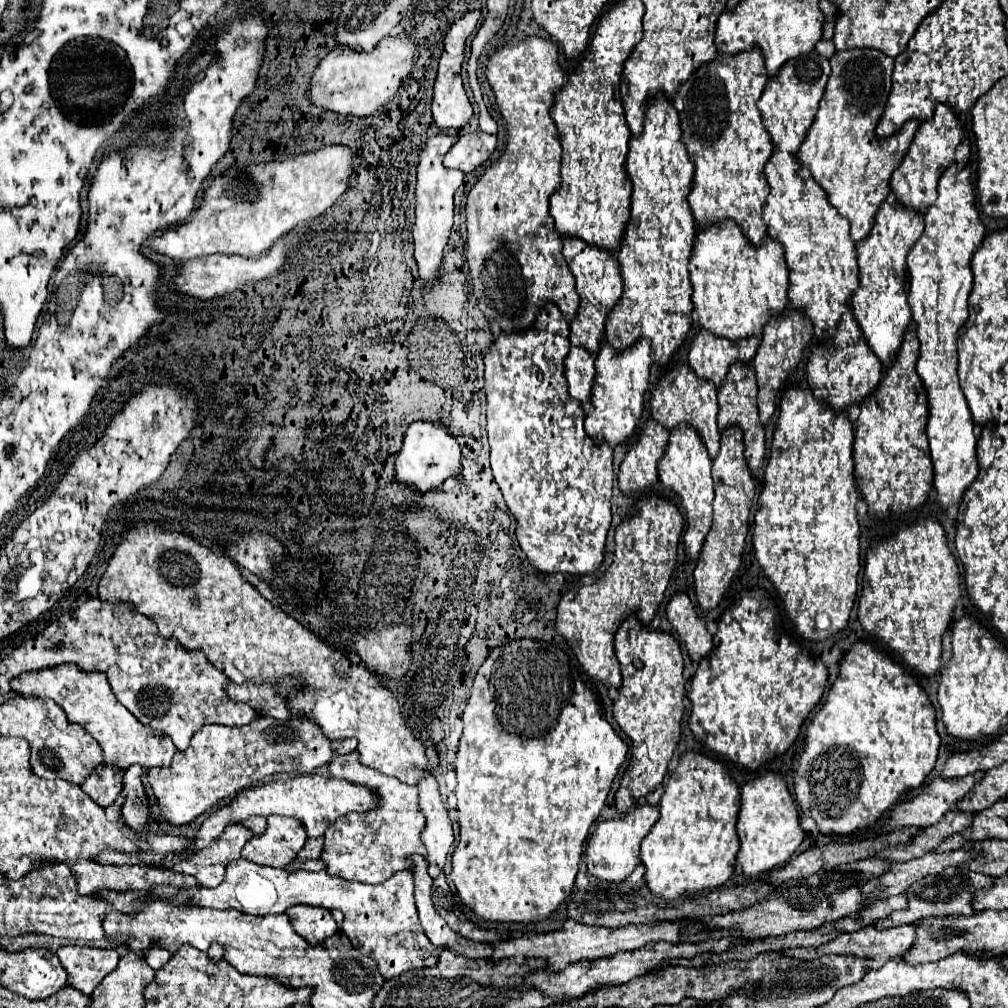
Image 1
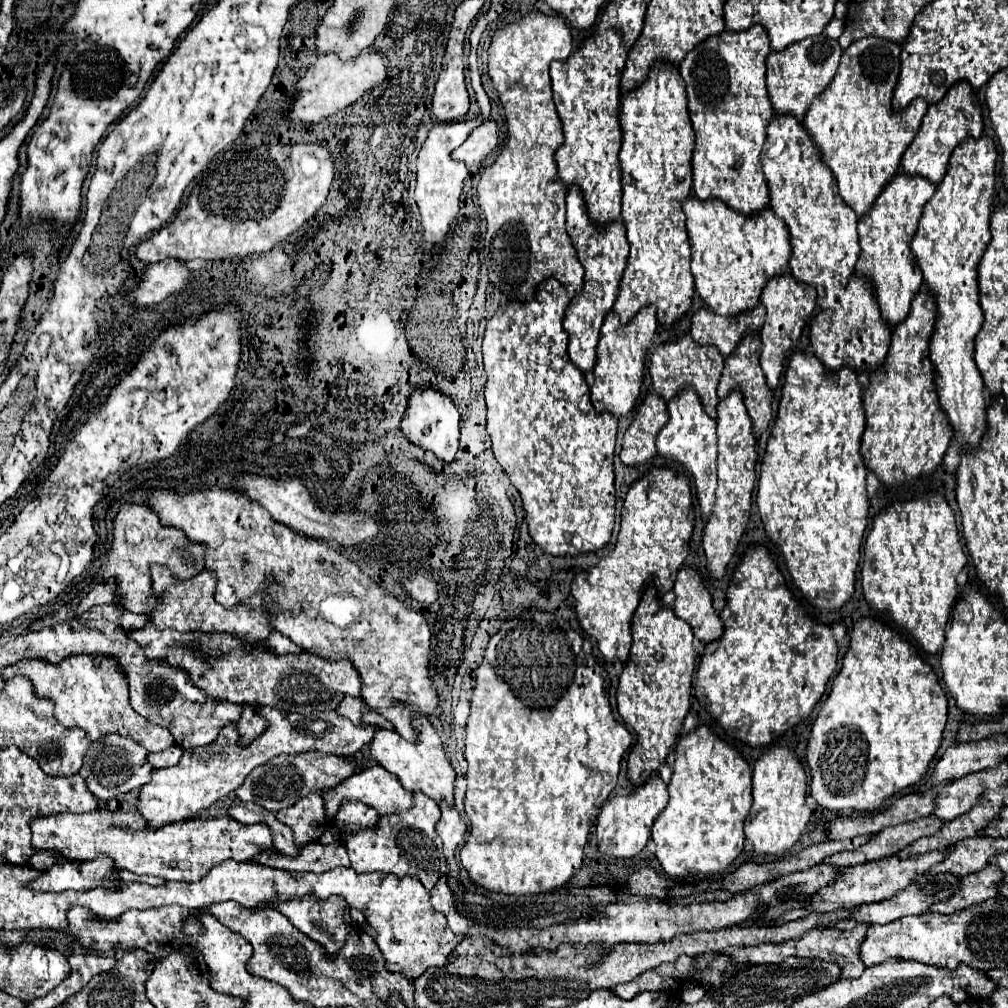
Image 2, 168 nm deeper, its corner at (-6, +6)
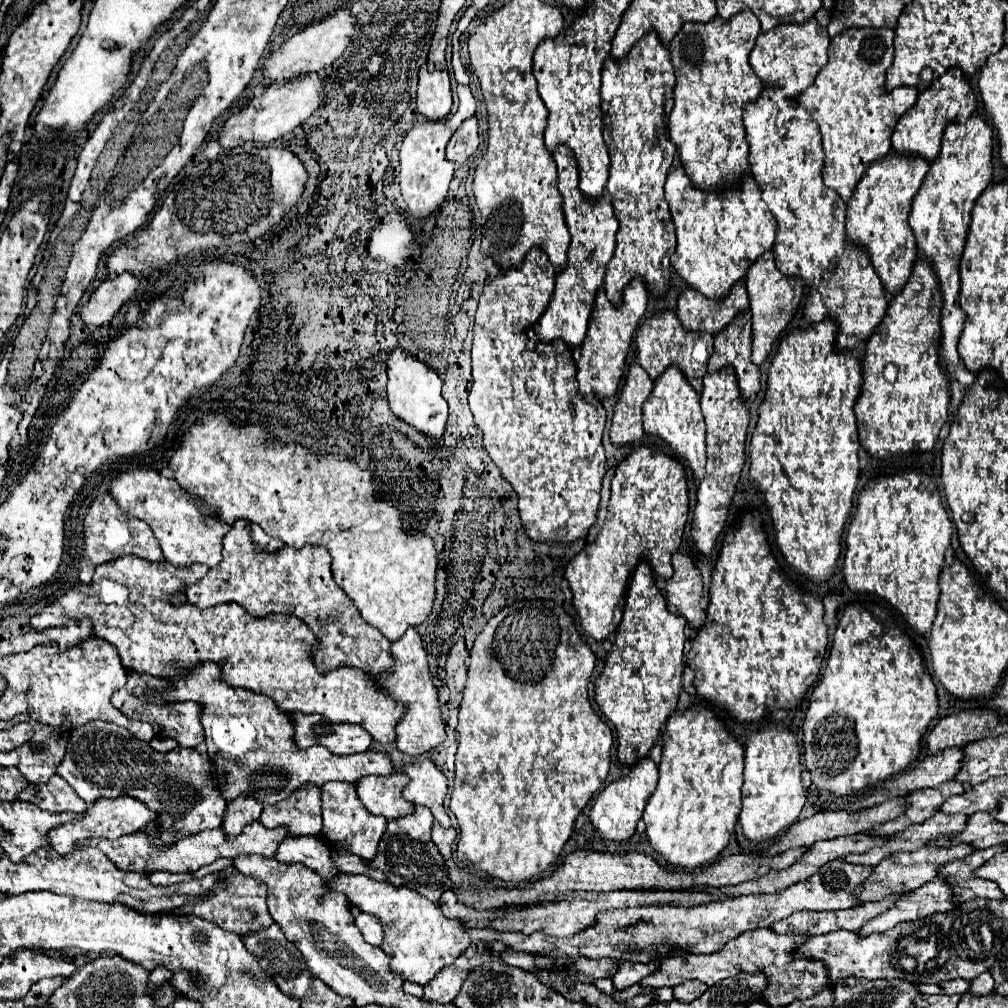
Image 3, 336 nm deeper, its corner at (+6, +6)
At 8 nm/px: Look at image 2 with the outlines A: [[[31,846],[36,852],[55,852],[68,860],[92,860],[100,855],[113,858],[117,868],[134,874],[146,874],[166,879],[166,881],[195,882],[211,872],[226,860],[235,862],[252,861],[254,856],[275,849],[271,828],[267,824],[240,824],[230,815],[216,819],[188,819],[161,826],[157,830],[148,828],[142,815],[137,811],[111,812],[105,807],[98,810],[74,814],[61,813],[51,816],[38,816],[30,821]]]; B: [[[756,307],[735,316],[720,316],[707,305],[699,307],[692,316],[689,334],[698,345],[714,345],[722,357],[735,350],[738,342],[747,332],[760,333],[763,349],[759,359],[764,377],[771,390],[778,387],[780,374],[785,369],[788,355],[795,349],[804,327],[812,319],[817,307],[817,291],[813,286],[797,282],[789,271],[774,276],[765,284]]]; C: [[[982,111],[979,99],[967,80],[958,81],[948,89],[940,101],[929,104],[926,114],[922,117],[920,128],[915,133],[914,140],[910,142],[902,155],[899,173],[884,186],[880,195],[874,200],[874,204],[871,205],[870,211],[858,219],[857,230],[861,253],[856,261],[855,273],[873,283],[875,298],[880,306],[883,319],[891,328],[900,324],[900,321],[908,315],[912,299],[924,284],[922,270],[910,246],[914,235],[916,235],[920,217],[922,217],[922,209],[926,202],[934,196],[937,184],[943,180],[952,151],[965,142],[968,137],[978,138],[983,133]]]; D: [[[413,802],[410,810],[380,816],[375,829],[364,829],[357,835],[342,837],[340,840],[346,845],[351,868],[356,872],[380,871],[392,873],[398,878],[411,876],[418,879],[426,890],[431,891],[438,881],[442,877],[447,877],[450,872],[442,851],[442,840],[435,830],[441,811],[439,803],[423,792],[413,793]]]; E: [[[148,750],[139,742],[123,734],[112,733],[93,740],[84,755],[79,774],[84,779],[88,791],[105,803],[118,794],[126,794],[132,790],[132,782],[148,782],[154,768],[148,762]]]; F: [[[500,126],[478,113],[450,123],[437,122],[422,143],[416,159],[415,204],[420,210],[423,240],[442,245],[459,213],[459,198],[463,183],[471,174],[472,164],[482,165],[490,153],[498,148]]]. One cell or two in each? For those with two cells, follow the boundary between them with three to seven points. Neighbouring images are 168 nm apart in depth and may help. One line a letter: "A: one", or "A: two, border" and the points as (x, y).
A: one
B: two, border (761, 301), (766, 312), (760, 332)
C: two, border (900, 170), (906, 174), (923, 175), (936, 185)
D: one
E: one
F: two, border (485, 120), (450, 155), (470, 169)

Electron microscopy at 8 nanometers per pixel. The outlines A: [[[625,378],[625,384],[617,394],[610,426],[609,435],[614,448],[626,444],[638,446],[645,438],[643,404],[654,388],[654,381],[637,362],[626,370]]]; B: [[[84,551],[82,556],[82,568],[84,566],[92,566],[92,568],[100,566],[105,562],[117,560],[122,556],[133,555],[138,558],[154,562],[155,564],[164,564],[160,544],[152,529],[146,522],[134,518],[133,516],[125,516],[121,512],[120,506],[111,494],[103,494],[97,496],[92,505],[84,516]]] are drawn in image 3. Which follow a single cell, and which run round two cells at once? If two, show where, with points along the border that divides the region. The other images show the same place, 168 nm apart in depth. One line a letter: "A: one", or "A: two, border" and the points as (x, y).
A: one
B: one

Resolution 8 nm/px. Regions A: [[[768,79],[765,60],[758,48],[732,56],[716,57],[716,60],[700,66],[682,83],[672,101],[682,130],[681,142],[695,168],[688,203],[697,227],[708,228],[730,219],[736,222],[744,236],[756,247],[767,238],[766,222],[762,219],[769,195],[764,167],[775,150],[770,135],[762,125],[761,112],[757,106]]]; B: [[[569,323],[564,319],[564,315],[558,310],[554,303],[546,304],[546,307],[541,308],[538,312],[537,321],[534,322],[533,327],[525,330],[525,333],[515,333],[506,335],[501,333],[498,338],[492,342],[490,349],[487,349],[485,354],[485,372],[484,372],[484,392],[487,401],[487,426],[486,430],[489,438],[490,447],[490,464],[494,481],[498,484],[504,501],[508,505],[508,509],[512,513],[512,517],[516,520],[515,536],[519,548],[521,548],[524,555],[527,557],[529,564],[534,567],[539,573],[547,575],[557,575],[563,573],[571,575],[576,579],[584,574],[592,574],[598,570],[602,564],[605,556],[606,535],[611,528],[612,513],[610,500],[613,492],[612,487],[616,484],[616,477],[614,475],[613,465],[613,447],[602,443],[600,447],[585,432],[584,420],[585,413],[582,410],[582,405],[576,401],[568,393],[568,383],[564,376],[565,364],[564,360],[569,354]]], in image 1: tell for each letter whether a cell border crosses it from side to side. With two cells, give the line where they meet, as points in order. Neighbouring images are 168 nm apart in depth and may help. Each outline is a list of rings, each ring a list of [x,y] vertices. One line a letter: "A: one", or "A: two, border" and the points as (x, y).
A: one
B: one

